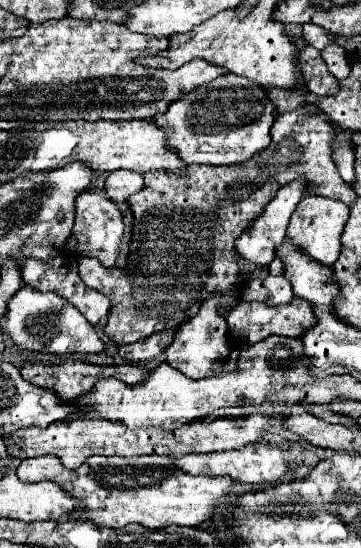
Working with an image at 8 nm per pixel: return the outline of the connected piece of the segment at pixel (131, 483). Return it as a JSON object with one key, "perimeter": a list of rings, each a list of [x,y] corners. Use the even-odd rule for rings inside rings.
{"perimeter":[[[34,457],[26,459],[18,467],[18,479],[26,483],[52,481],[60,485],[70,497],[80,499],[86,513],[72,513],[70,519],[92,521],[100,527],[122,529],[130,523],[138,523],[146,529],[160,529],[166,525],[196,527],[208,521],[218,501],[222,501],[236,485],[230,477],[188,475],[174,467],[170,457],[90,457],[84,465],[70,471],[58,457]]]}

